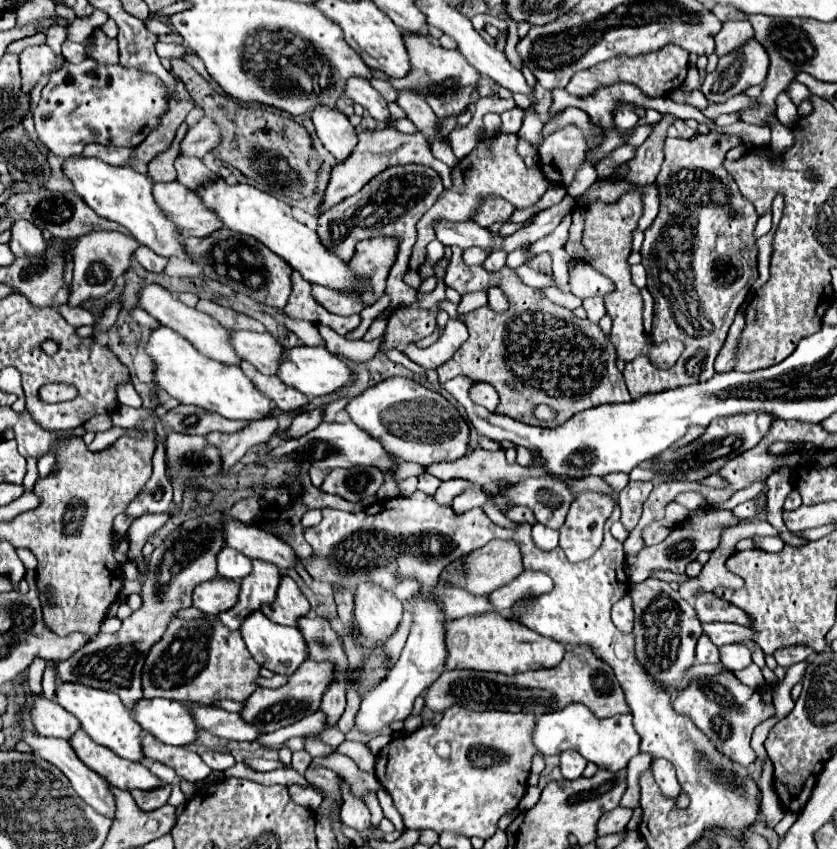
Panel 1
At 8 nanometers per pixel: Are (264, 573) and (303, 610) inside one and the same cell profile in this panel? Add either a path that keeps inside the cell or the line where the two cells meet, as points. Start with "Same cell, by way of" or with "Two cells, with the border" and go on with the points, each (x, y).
Two cells, with the border (261, 611), (264, 605), (272, 604), (272, 601), (275, 601), (276, 593), (279, 589), (279, 584), (281, 581), (281, 575)

